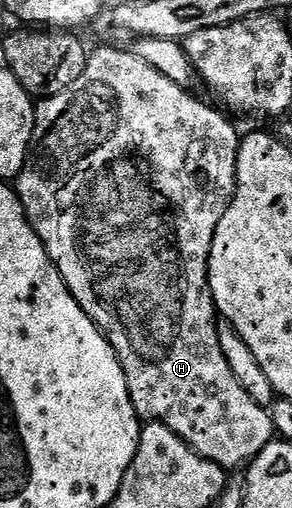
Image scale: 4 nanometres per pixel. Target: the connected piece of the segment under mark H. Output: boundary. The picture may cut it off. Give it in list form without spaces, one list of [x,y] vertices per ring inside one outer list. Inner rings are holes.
[[[102,47],[99,51],[89,52],[84,73],[80,73],[80,77],[76,77],[76,81],[72,81],[72,85],[68,85],[64,93],[47,95],[37,100],[30,156],[26,158],[24,169],[16,180],[18,200],[24,205],[26,219],[40,237],[80,309],[84,309],[86,316],[101,329],[103,337],[113,345],[114,352],[118,354],[128,393],[132,397],[132,405],[139,420],[163,423],[189,447],[196,449],[200,457],[227,469],[245,468],[276,435],[269,410],[258,405],[241,388],[240,382],[229,368],[223,350],[220,349],[216,308],[208,277],[208,261],[216,225],[220,225],[220,217],[224,217],[228,205],[234,200],[239,142],[240,131],[220,112],[213,111],[206,103],[201,103],[194,93],[176,85],[176,81],[168,81],[164,73],[152,69],[152,65],[134,54],[133,50],[117,51],[114,47]]]

